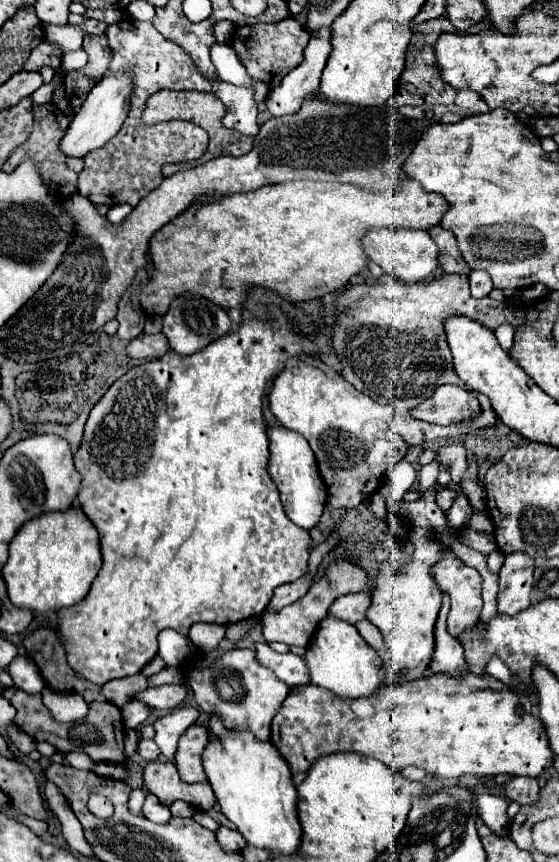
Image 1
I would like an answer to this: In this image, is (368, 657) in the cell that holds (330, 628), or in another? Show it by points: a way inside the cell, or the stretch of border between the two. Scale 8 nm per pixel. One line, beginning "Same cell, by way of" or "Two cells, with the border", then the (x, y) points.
Same cell, by way of (332, 639)

